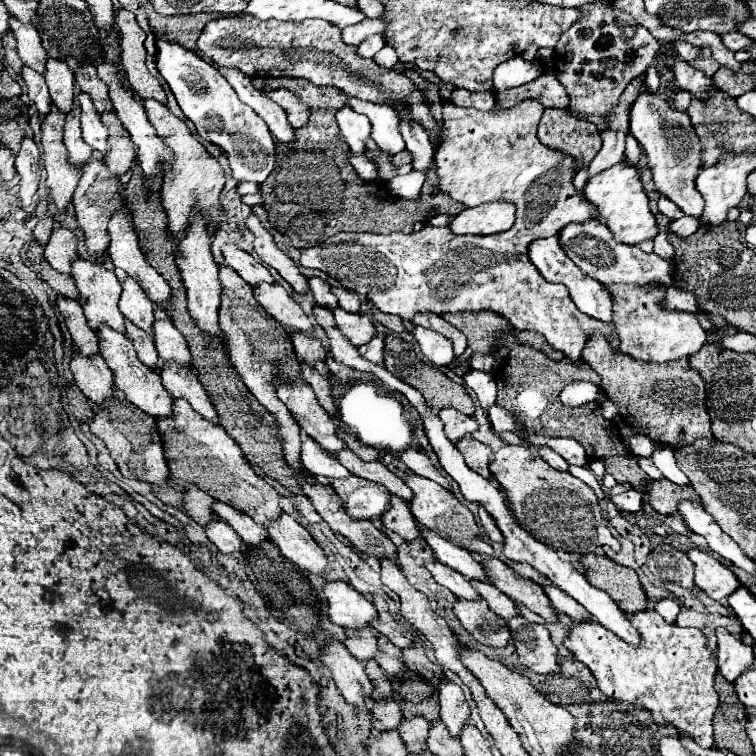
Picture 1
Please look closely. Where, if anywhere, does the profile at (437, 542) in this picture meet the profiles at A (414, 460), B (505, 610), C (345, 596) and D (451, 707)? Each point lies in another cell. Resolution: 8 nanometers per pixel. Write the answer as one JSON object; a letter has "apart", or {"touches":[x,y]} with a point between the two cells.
{"A":"apart","B":{"touches":[478,579]},"C":"apart","D":"apart"}

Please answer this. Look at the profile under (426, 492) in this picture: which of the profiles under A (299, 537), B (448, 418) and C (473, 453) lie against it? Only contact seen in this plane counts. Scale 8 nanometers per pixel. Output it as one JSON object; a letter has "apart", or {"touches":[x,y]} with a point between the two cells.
{"A":"apart","B":"apart","C":"apart"}

